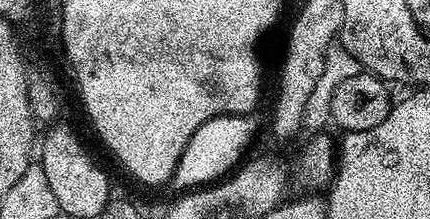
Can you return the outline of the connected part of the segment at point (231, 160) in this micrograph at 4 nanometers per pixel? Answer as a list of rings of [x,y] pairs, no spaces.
[[[223,115],[206,121],[186,145],[170,180],[170,187],[179,190],[177,192],[187,192],[226,177],[240,163],[239,158],[243,150],[255,134],[255,124],[252,120],[250,115]]]

